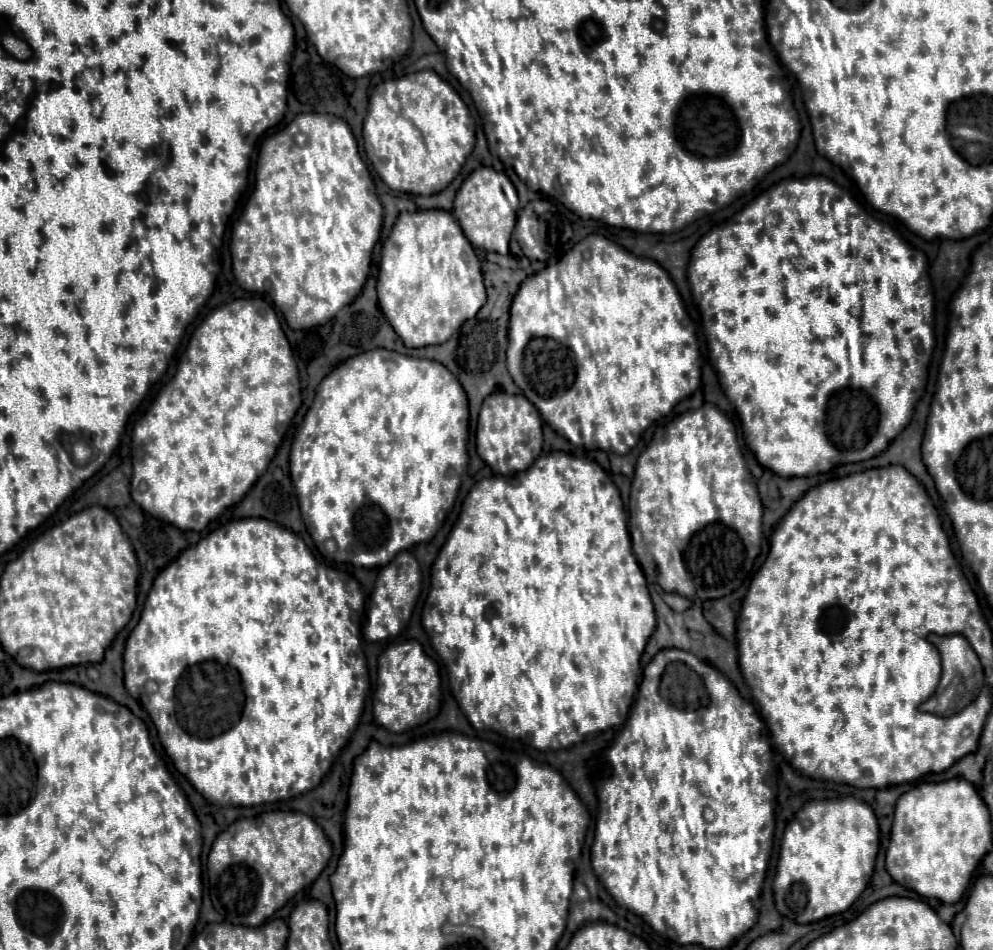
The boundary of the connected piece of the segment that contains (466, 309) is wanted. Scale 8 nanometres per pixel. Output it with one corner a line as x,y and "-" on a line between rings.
419,209
419,211
405,211
399,213
383,249
381,249
381,263
379,263
379,275
377,275
377,297
379,297
379,307
383,311
383,315
389,319
391,327
395,329
395,333
403,339
403,343
407,347
425,347
425,345
437,345
437,343
445,343
467,319
475,317
477,311
485,305
485,287
483,287
483,275
481,275
481,263
471,247
471,243
465,239
459,223
453,219
453,215
449,211
443,209

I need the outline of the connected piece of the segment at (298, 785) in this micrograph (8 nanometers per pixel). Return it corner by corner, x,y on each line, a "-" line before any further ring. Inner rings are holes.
259,517
237,519
211,531
197,545
185,549
155,577
153,587
143,605
141,619
125,643
123,653
125,687
135,699
141,701
141,705
151,715
159,731
159,739
167,755
175,761
177,771
183,773
207,801
221,807
223,805
251,807
291,799
305,791
311,791
321,783
323,775
329,771
333,759
347,743
361,715
369,679
365,655
361,651
361,625
357,621
357,617
363,615
363,611
365,611
365,597
361,593
361,585
357,583
357,579
347,577
345,573
339,573
335,567
317,561
311,549
303,543
303,539
295,535
291,529

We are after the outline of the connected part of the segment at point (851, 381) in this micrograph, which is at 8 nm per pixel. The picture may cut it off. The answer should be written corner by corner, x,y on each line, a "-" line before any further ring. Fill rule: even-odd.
805,177
785,179
772,185
695,245
687,275
693,299
701,311
709,359
727,399
733,403
741,419
745,443
763,467
781,477
805,477
825,473
839,463
865,461
885,451
911,421
913,405
925,392
927,363
933,351
933,295
929,293
931,281
925,273
925,255
901,239
889,225
863,217
861,207
835,183
825,177
-
841,455
846,455
847,461
841,461

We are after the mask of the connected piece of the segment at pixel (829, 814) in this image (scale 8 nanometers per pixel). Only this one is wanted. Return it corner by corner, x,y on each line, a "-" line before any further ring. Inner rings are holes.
855,799
807,801
787,823
773,881
777,911
795,923
813,923
847,911
867,887
879,851
873,809

